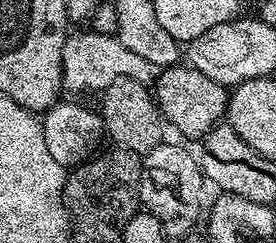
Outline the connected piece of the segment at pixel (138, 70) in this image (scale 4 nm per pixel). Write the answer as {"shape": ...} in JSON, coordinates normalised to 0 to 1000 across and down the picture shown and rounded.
{"shape":[[[341,119],[246,140],[225,189],[225,317],[239,370],[344,374],[366,383],[409,333],[438,317],[543,346],[562,317],[562,284],[496,218],[471,214],[438,181],[428,148],[359,140]]]}

